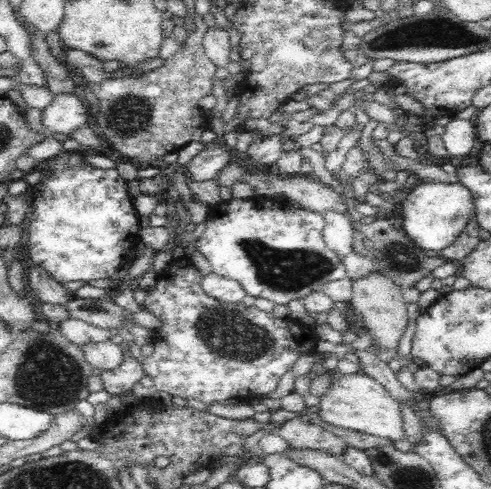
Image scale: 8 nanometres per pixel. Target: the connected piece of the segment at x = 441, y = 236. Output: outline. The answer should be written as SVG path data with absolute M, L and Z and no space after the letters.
M422 182L409 190L397 213L402 217L401 228L410 240L424 251L438 255L458 239L468 221L474 217L475 202L472 192L461 183Z

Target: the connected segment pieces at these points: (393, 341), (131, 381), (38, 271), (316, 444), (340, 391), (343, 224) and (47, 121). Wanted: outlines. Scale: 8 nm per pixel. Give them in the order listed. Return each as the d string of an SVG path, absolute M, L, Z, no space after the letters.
M376 270L352 281L352 294L349 300L357 312L360 312L364 328L371 333L373 343L379 345L377 350L379 359L387 363L396 356L398 342L408 324L406 309L409 304L402 297L403 292L396 281Z
M124 354L122 364L114 370L102 371L100 378L104 384L104 390L110 395L120 395L127 391L135 391L136 383L142 378L143 365L130 355Z
M32 265L28 273L29 295L35 296L42 303L64 305L70 300L71 293L44 268Z
M296 417L283 422L276 432L296 449L322 449L341 458L346 442L319 425Z
M363 372L349 375L340 373L338 378L332 376L332 383L329 390L318 398L320 400L319 417L324 422L389 440L404 440L406 438L400 403L390 396L382 384Z
M328 211L323 214L325 227L323 228L323 240L325 244L336 252L341 259L348 256L354 250L352 227L349 217L338 211Z
M60 92L53 95L52 103L44 108L42 124L48 132L72 135L78 128L87 127L88 108L75 93Z

